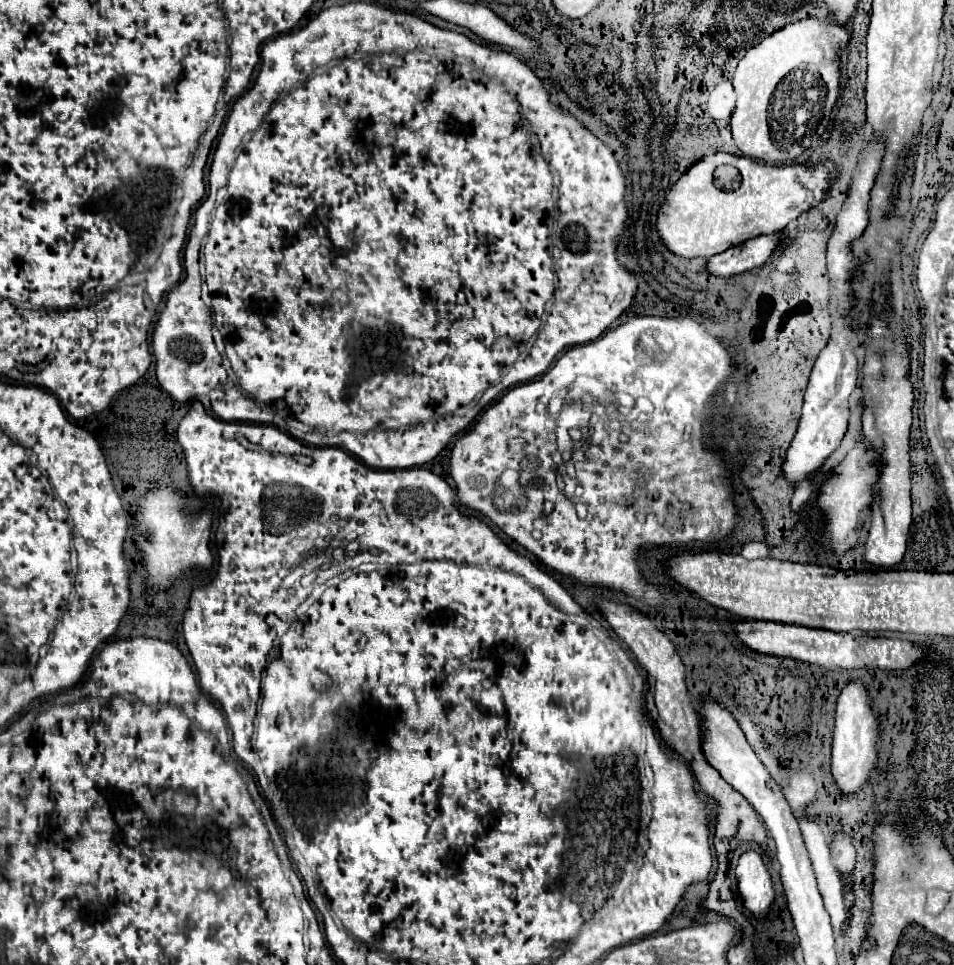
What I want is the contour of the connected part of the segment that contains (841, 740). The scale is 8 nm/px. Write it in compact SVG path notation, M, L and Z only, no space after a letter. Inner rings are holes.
M852 682L842 690L838 698L834 742L832 742L832 774L842 792L858 792L866 784L868 774L878 760L876 736L878 736L878 720L872 714L870 696L860 682Z

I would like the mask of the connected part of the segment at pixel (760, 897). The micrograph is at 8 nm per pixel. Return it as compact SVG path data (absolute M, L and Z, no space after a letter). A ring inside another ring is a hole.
M750 850L740 856L740 862L736 866L736 880L744 906L756 918L766 918L774 902L774 888L758 852Z

